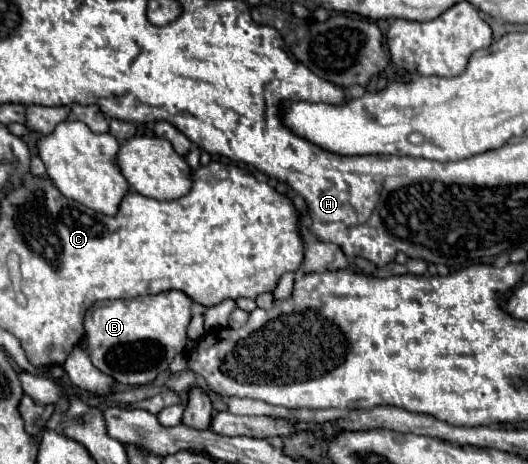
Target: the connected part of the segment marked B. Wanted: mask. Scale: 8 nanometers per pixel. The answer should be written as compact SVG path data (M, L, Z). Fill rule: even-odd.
M180 290L132 300L96 302L84 320L86 344L92 364L124 386L142 386L166 372L176 354L186 348L186 328L190 324L192 300ZM154 340L154 342L144 342Z

